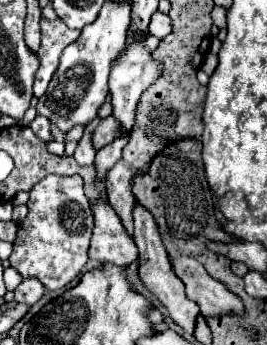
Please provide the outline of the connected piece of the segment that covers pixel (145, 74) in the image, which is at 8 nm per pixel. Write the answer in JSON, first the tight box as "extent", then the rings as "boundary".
{"extent":[108,33,162,133],"boundary":[[[136,33],[136,37],[132,37],[132,41],[126,43],[122,53],[114,61],[114,67],[112,67],[112,73],[110,73],[110,83],[108,85],[110,85],[110,93],[112,93],[112,105],[114,105],[112,115],[122,123],[124,133],[134,125],[134,115],[136,115],[136,107],[140,103],[142,93],[150,85],[154,85],[162,75],[162,63],[156,61],[152,57],[152,51],[146,49],[146,45],[144,45],[146,39],[148,39],[148,33],[146,35]]]}

